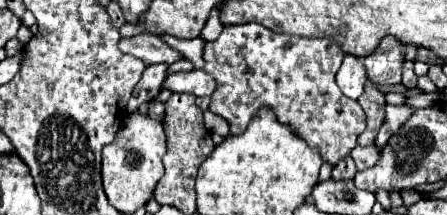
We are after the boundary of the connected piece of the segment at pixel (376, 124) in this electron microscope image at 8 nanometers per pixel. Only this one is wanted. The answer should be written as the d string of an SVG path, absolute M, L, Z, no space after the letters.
M367 82L365 92L359 98L359 104L367 116L367 130L359 136L359 146L369 146L375 142L377 132L385 120L385 96L381 90Z

